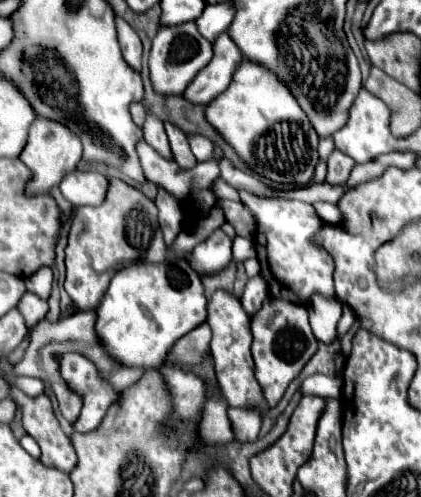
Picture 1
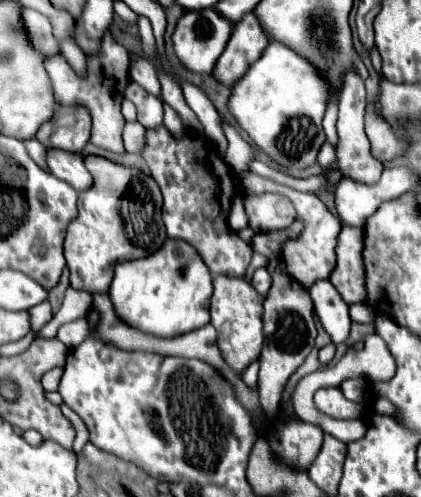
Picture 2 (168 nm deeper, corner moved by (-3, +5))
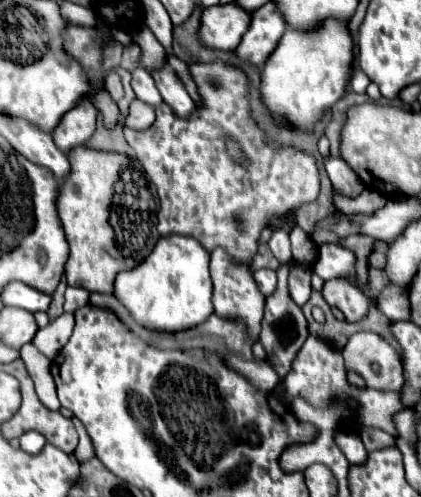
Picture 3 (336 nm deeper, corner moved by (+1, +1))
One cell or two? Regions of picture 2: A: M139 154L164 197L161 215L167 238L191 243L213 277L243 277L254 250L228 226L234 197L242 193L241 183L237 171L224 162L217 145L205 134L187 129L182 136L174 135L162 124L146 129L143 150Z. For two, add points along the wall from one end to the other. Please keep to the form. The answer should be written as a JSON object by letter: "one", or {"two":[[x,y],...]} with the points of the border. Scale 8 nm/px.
{"A":"one"}

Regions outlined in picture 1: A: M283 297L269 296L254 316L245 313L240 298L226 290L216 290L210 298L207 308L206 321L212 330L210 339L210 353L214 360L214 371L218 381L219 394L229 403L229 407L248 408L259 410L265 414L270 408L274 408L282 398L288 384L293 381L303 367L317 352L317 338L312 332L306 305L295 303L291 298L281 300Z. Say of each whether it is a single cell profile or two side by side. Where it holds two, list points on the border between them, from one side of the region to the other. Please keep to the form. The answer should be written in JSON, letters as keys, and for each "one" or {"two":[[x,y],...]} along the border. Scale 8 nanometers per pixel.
{"A":{"two":[[250,317],[250,352],[253,367],[256,380],[262,389],[266,403],[270,407]]}}

